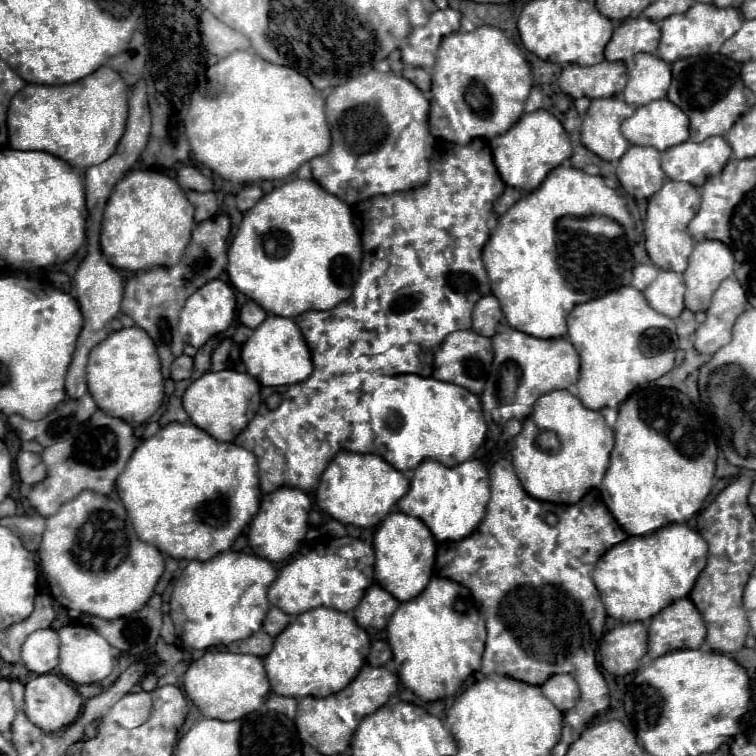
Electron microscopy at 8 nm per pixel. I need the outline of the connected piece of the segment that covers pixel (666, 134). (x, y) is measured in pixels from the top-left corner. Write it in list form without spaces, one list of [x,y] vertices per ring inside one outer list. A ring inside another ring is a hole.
[[[668,99],[652,101],[622,123],[622,135],[632,145],[650,145],[660,151],[688,141],[688,117]]]

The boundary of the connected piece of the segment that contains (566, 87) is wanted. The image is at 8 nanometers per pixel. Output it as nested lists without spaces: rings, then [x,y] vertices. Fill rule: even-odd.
[[[602,61],[592,67],[566,65],[562,69],[558,85],[566,95],[574,99],[616,97],[626,85],[626,67],[624,63],[608,63],[608,61]]]

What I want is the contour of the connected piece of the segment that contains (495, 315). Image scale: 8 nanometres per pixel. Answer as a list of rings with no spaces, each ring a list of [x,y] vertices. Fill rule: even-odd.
[[[494,295],[482,297],[472,311],[472,329],[484,337],[496,333],[496,325],[502,321],[502,309]]]

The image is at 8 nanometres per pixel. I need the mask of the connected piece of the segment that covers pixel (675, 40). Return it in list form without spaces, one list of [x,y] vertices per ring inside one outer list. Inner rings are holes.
[[[696,3],[682,15],[672,15],[662,21],[662,39],[658,47],[660,59],[674,63],[678,59],[698,57],[698,55],[712,55],[718,53],[722,43],[732,37],[742,25],[738,9],[718,9],[712,3]]]

